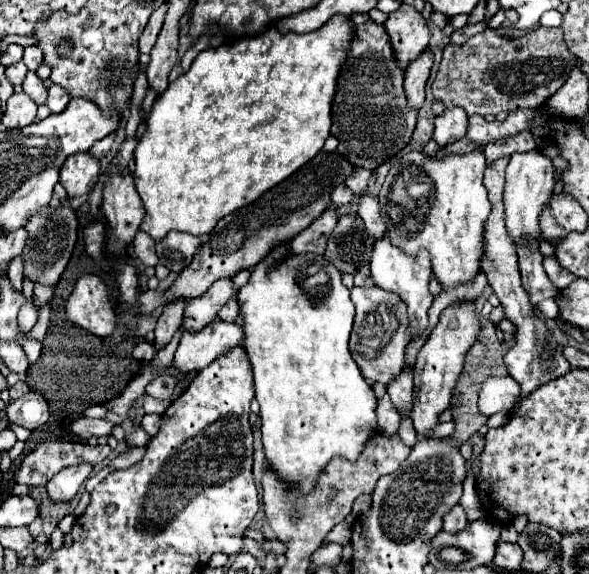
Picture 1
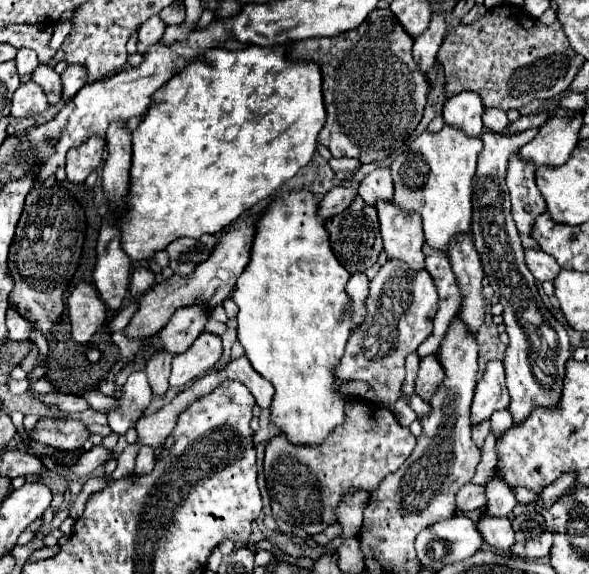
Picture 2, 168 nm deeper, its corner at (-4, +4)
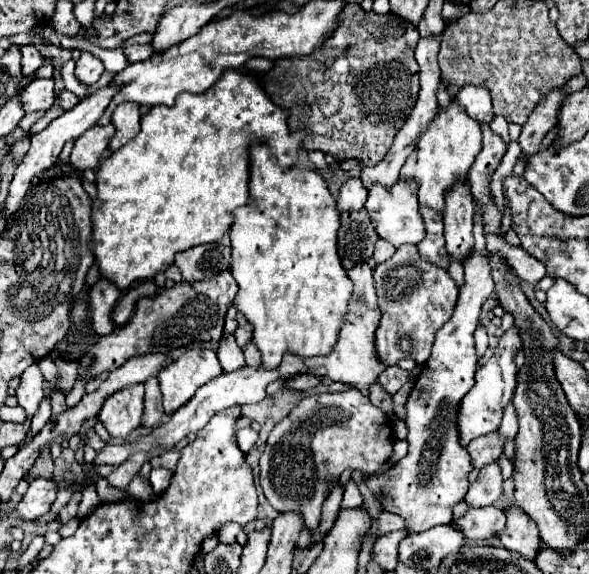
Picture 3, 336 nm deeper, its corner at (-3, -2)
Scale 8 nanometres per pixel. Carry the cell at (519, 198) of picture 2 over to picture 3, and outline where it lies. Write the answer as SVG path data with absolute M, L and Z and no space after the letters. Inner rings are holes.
M555 89L553 93L549 93L549 97L541 99L537 103L537 107L529 115L527 123L523 125L523 131L521 131L521 135L519 135L517 141L519 141L521 149L523 149L521 159L525 163L529 161L529 157L533 157L535 153L539 153L543 137L553 129L553 125L557 121L557 109L559 109L561 103L563 103L561 89Z

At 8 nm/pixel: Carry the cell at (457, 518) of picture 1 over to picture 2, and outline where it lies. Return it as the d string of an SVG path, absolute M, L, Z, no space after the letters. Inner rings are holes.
M466 483L456 495L456 505L458 505L456 513L470 511L470 509L482 509L486 505L486 487Z

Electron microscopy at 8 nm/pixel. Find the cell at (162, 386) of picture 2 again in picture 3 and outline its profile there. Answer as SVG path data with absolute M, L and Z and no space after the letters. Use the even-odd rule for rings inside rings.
M151 377L145 381L145 419L143 427L157 427L163 417L163 405L161 405L161 387L159 379Z

